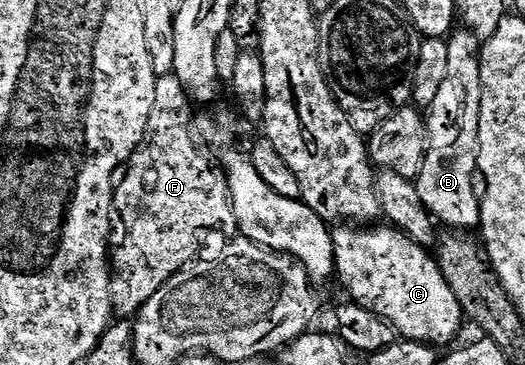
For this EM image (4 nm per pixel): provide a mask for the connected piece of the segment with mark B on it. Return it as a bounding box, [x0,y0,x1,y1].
[416,33,481,229]

